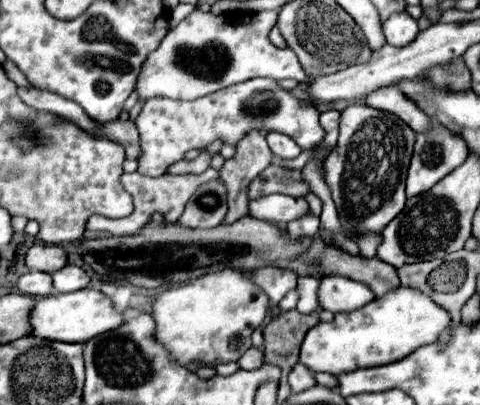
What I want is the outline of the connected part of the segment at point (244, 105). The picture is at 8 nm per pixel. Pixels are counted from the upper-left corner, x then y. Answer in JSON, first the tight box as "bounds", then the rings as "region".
{"bounds":[136,79,324,177],"region":[[[250,79],[208,97],[196,101],[174,101],[174,99],[148,99],[136,117],[136,127],[140,131],[142,155],[138,171],[142,175],[160,177],[170,165],[184,159],[190,149],[208,147],[214,139],[236,145],[252,129],[278,131],[292,137],[302,149],[314,149],[324,139],[324,129],[318,123],[318,111],[308,99],[298,99],[290,91],[278,87],[274,79]]]}

